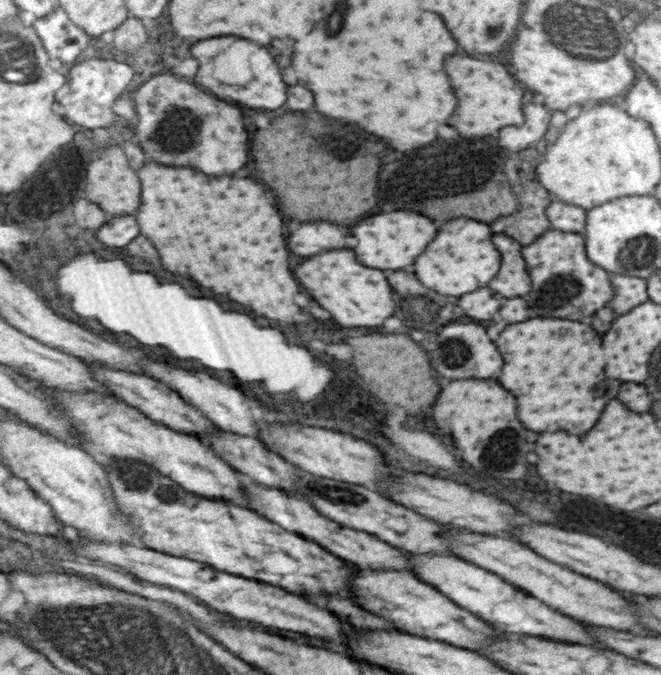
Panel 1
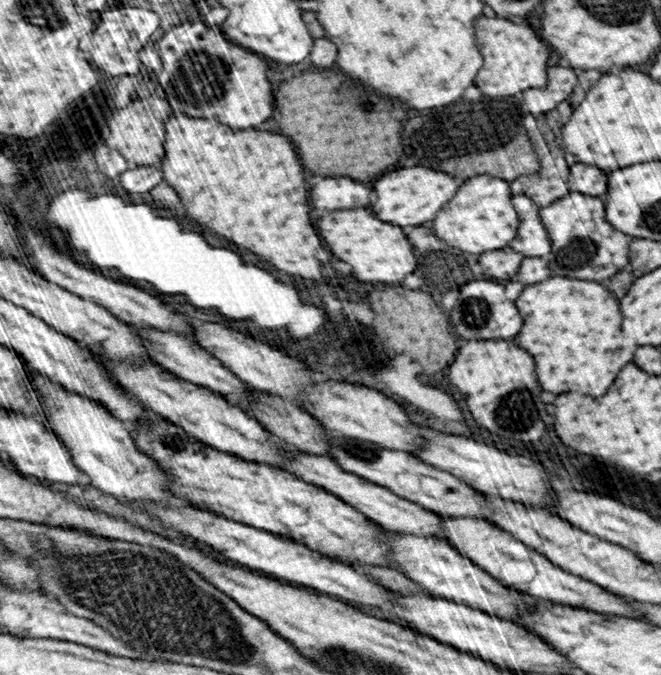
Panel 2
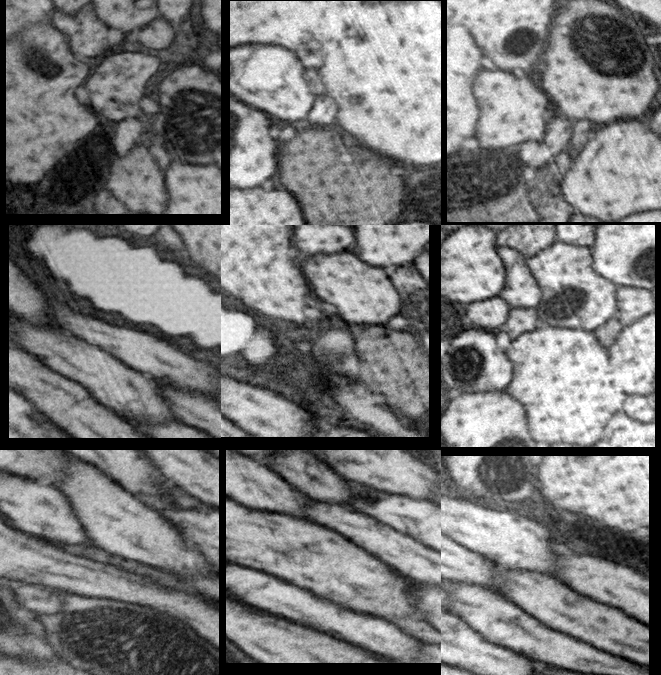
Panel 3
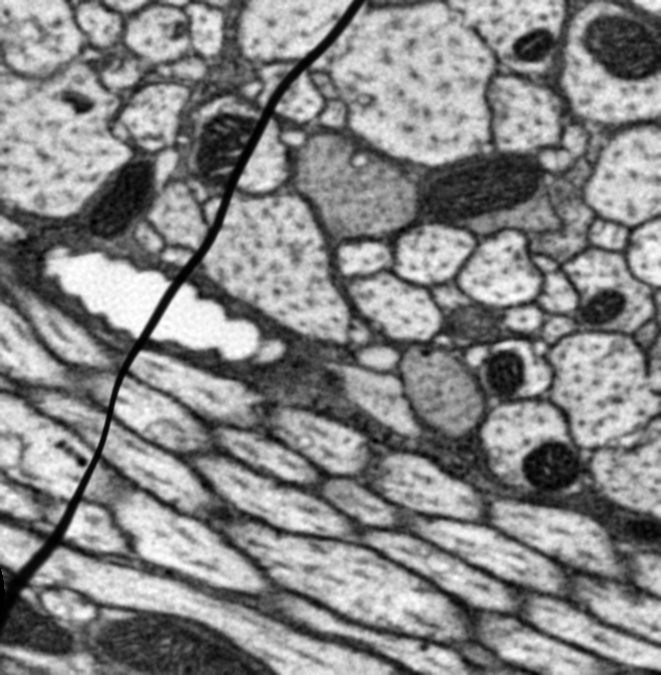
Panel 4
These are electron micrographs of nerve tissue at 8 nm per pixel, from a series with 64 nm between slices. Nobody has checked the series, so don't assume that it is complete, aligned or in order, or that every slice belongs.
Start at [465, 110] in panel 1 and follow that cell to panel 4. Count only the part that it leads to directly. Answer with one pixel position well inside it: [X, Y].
[526, 116]

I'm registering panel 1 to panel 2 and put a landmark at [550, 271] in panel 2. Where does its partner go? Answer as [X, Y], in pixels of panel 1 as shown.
[533, 311]

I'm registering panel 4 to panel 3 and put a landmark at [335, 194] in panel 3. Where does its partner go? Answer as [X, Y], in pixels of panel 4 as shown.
[348, 196]

